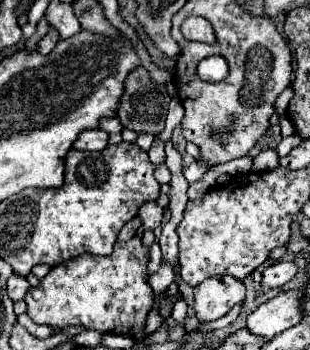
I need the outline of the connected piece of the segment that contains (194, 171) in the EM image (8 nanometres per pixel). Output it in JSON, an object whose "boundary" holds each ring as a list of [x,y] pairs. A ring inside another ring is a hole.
{"boundary":[[[194,161],[190,167],[184,167],[184,169],[182,169],[182,173],[184,173],[184,177],[186,177],[186,181],[188,181],[188,183],[194,183],[194,181],[198,181],[200,177],[204,177],[212,167],[214,167],[214,165],[210,165],[210,163]]]}

